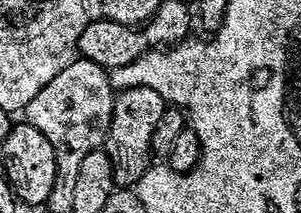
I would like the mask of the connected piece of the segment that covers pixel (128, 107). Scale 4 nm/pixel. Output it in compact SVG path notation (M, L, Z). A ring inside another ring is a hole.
M123 87L113 96L113 114L110 117L109 127L106 129L103 150L113 166L113 182L118 188L133 189L136 188L139 177L151 166L151 148L153 145L153 136L157 133L157 127L161 120L166 118L167 104L165 99L155 93L155 89L150 87Z

